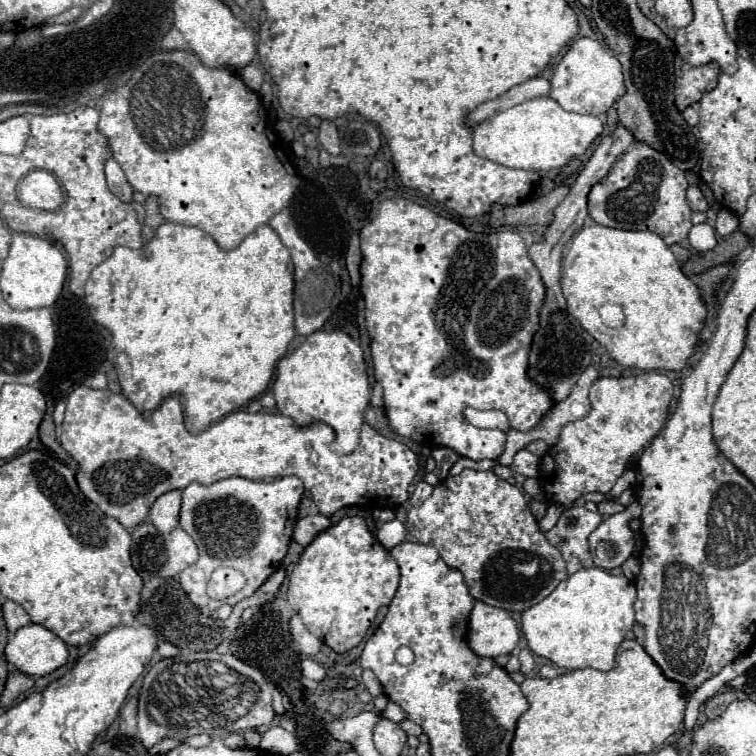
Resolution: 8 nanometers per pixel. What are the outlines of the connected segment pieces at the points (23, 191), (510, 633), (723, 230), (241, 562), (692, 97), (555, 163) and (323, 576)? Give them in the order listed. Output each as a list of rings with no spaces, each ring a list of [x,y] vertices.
[[[33,170],[19,182],[17,198],[27,208],[55,210],[63,204],[63,190],[51,172]]]
[[[477,602],[469,618],[467,642],[475,654],[487,658],[511,654],[519,642],[517,622],[507,610]]]
[[[721,210],[717,214],[717,222],[715,222],[715,230],[721,234],[721,236],[727,236],[731,232],[735,232],[739,228],[739,216],[733,214],[731,210]]]
[[[231,476],[231,478],[219,480],[211,486],[203,486],[203,484],[193,482],[187,488],[183,488],[181,517],[179,517],[178,526],[197,542],[199,560],[179,574],[179,584],[189,594],[191,602],[201,608],[201,612],[211,614],[215,608],[219,608],[223,604],[223,602],[213,602],[205,592],[209,576],[219,564],[221,566],[235,566],[239,572],[243,572],[243,576],[247,580],[245,588],[239,594],[235,594],[233,598],[229,598],[231,604],[235,604],[235,600],[241,600],[245,596],[251,596],[279,568],[285,554],[287,554],[291,534],[293,534],[293,528],[297,522],[297,508],[299,508],[301,494],[303,494],[303,482],[297,476],[283,476],[283,478],[275,478],[273,482],[257,482],[257,480]]]
[[[681,58],[675,60],[675,106],[679,110],[685,110],[687,106],[701,100],[703,92],[709,92],[717,86],[719,78],[719,66],[717,64],[705,64],[705,66],[689,66],[687,62],[681,62]]]
[[[548,95],[527,100],[475,126],[473,150],[507,168],[549,171],[565,166],[573,156],[581,156],[603,132],[603,122],[591,114],[573,114],[563,110]]]
[[[347,516],[329,526],[303,550],[289,574],[287,602],[303,624],[335,652],[355,648],[367,634],[381,606],[389,606],[397,592],[399,570],[389,550],[369,532],[361,516]]]

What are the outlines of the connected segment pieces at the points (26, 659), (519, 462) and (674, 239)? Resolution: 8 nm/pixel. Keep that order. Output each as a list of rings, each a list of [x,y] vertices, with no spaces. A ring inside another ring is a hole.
[[[27,624],[11,634],[5,646],[5,656],[19,672],[45,676],[67,664],[69,652],[57,634],[41,624]]]
[[[519,450],[514,457],[512,468],[515,472],[531,478],[539,474],[539,464],[541,464],[541,458],[531,454],[529,450]]]
[[[633,142],[629,150],[619,156],[607,178],[591,188],[589,216],[597,224],[609,228],[653,230],[655,234],[661,234],[669,246],[679,244],[687,238],[693,226],[691,208],[685,198],[687,186],[683,170],[671,164],[665,154],[651,146],[641,146],[641,142]]]

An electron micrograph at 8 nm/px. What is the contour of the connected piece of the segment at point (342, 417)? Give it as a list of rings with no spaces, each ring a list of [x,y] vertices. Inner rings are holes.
[[[317,330],[295,352],[279,360],[273,396],[277,410],[289,416],[295,426],[305,428],[313,422],[323,422],[335,430],[331,450],[335,454],[351,454],[359,444],[363,412],[371,398],[361,346],[341,330]]]

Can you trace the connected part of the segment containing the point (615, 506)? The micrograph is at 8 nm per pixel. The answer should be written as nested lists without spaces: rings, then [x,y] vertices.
[[[605,500],[605,502],[599,502],[599,504],[597,504],[597,512],[599,512],[601,516],[611,516],[611,514],[621,512],[621,510],[623,510],[623,506],[621,506],[617,500]]]

